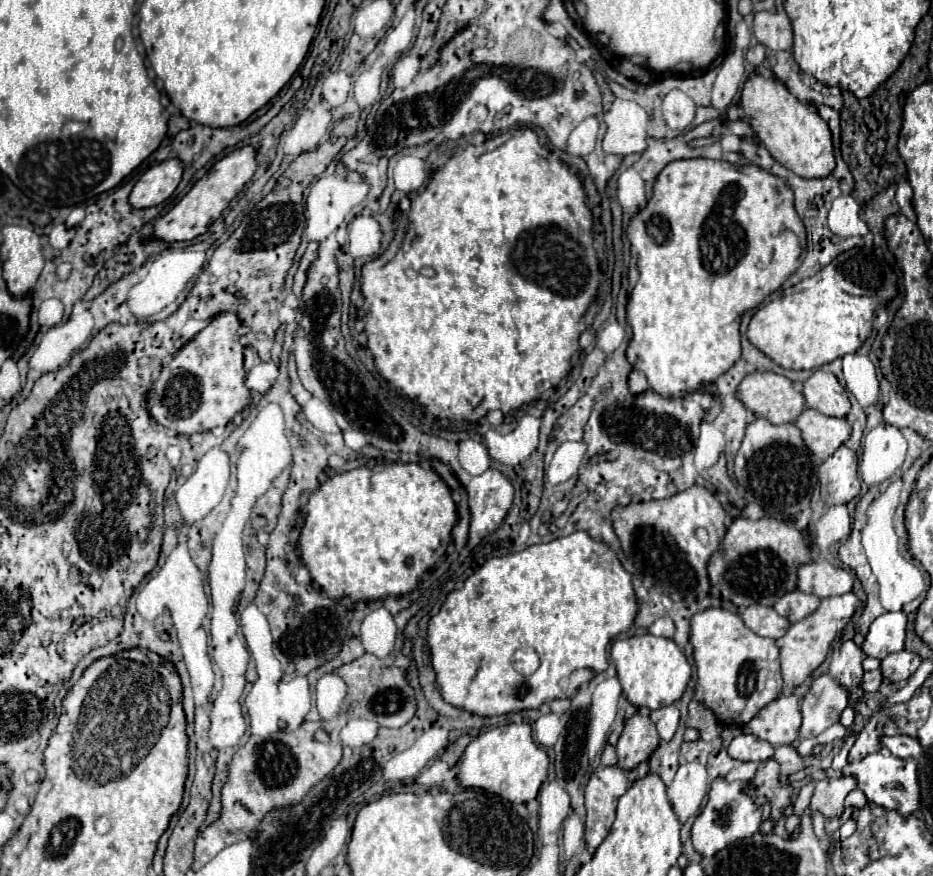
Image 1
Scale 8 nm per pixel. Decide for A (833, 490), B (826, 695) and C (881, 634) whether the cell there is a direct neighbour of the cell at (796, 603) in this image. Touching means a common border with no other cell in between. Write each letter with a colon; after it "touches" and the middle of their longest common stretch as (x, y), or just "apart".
A: apart
B: apart
C: apart

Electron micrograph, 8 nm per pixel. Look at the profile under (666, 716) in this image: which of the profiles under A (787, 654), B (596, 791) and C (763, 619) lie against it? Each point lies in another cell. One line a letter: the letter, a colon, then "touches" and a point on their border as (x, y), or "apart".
A: apart
B: apart
C: apart

